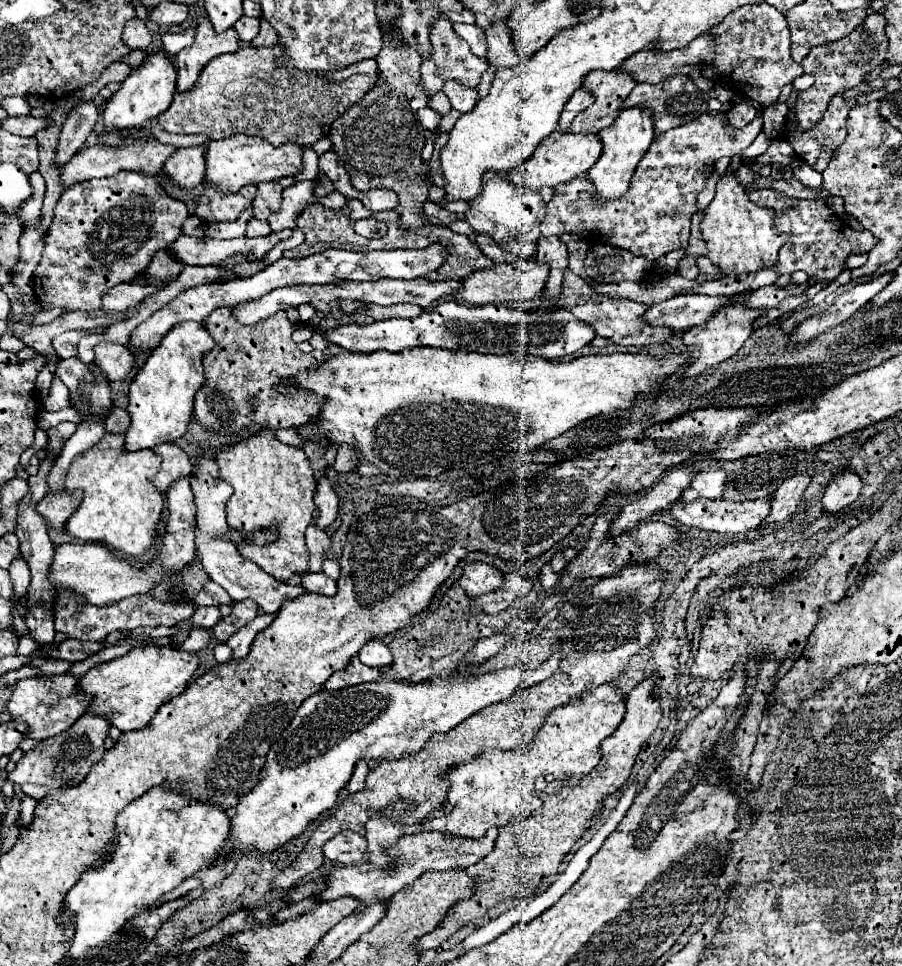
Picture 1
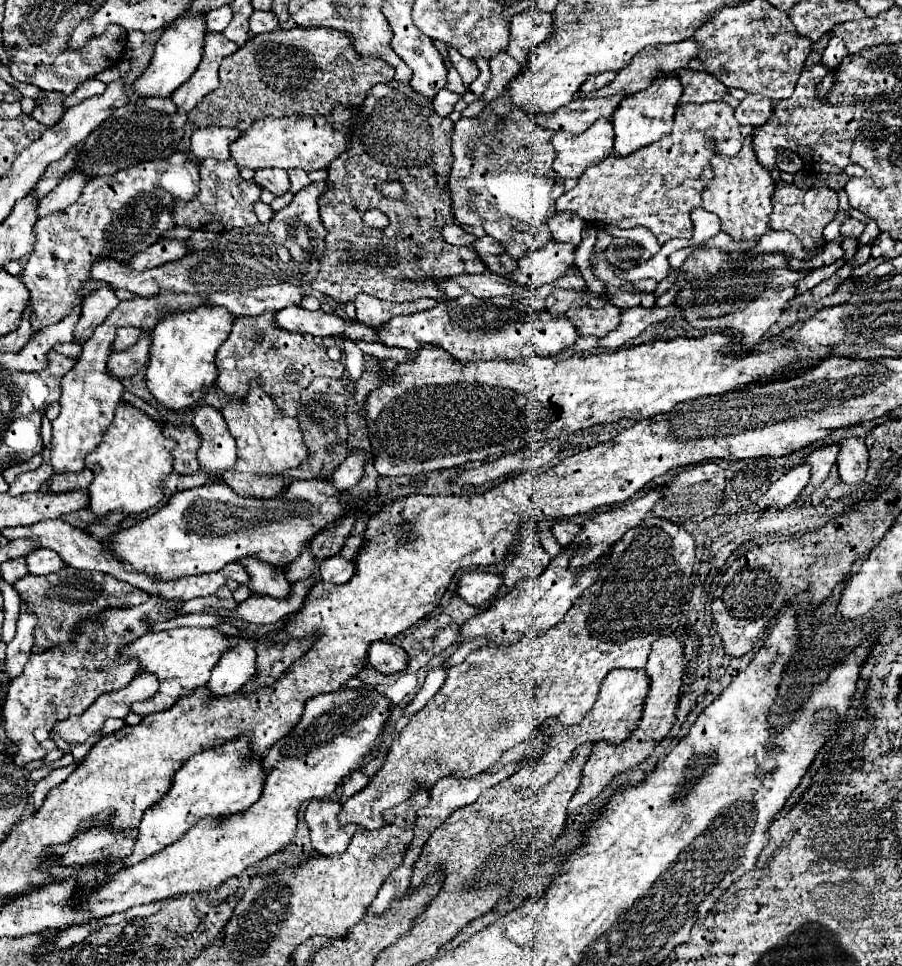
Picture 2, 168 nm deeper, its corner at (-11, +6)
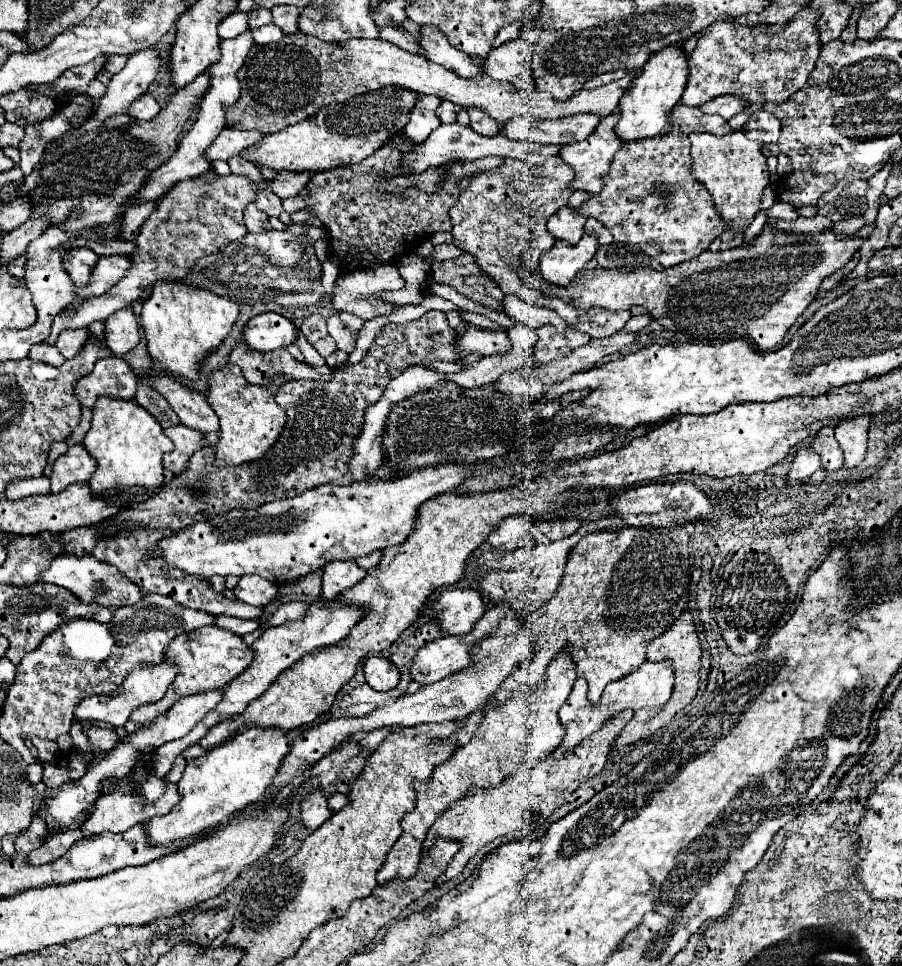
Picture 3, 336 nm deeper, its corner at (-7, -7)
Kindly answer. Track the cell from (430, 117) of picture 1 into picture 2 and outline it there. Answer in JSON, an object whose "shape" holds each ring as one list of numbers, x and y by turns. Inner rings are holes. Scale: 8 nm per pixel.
{"shape":[[441,89,439,95,433,99,433,107,435,107,435,111,437,111,441,117,447,117,447,115,453,111,453,107,455,107,455,103,457,103,459,99,461,99,461,95,451,93,449,89]]}

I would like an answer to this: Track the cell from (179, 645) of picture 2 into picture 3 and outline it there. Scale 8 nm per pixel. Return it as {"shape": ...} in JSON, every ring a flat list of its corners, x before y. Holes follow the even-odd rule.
{"shape":[[203,626,199,630,179,634,175,640,171,640,171,648,167,648,165,660,171,664,177,664,179,672,177,672,175,680,171,682,169,690,165,692,165,698,161,698,159,702,153,702,153,704,145,704,131,714,131,720,141,726,147,726,147,724,151,724,151,720,157,720,159,716,163,716,163,712,167,712,173,704,177,704,177,700,181,700,185,696,227,686,235,676,239,676,251,664,253,652,249,646,245,646,241,636,237,636,229,630,217,628,217,626]]}

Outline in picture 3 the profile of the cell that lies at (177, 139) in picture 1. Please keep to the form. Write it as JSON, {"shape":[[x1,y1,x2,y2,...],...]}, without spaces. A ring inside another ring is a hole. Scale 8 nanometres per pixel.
{"shape":[[143,94,141,98,137,98,131,104,129,116,135,118,135,120,151,120,151,118,155,118,159,114,159,110,161,110,161,106,155,102,155,98,149,96,149,94]]}

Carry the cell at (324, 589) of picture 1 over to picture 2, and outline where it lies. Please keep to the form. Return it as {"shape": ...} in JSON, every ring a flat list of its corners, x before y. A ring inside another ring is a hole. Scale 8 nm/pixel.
{"shape":[[333,555,325,559,321,565,321,579,329,583,347,583,353,577,353,573,355,573,355,563,341,555]]}

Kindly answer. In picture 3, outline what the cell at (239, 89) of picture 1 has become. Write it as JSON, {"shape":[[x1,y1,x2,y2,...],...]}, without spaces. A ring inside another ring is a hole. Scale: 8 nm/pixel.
{"shape":[[297,32,291,36,283,36,275,44,253,46,237,76,241,84,241,98,231,108,227,108,227,128,259,130,263,134,273,134,283,130,285,126,297,124,313,116,323,106,347,102,355,96,377,92,385,86,399,86,419,94,435,94,463,108,479,106,499,124,505,124,515,116,533,116,539,120,559,120,581,112,607,116,617,108,619,98,625,94,637,72,627,72,625,78,595,90,579,90,567,102,555,102,549,92,525,92,521,88,515,88,513,84,497,82,487,74,473,80,459,78,455,76,455,72,449,72,443,66,433,64,417,54,409,54,381,38,351,38,343,44,331,44,315,36,303,36,303,32]]}

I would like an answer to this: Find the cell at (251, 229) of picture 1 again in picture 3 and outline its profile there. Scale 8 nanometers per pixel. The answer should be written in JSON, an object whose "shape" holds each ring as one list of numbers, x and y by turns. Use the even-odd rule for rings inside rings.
{"shape":[[249,204,245,208,245,226,247,226,249,232,263,232,263,230,271,228,269,226,269,216,265,212,259,212,255,208,255,204]]}

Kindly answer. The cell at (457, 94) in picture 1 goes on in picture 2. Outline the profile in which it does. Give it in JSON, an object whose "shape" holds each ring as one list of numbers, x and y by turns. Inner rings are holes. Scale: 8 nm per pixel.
{"shape":[[449,45,449,57,451,57,451,63,455,65,455,69,461,73,463,83,465,83,465,85,471,85,471,83,477,79,477,75,479,75,479,69,477,69,477,65,473,63,473,59,463,57,463,55,461,55,455,47,451,47,451,45]]}

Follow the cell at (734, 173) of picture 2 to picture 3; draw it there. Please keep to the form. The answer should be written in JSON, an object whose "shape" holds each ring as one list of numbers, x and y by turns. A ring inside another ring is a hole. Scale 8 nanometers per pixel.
{"shape":[[741,130,723,138,715,138,707,132,691,134,689,138,695,180,701,182,713,196,715,210,719,212,725,230,743,232,761,210,761,196,765,186,769,186,769,168,765,164,761,144,747,140]]}

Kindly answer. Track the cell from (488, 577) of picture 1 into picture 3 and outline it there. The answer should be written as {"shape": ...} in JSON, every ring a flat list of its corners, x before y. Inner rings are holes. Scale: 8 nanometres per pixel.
{"shape":[[455,588,445,590,437,604,437,618,441,624,441,630,445,634,467,634,471,628,481,620,485,612,483,596,479,596,479,590,473,588]]}

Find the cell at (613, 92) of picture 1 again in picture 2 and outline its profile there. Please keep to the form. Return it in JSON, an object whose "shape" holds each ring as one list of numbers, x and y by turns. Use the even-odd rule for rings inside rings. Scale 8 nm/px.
{"shape":[[619,95,603,99,577,99,565,107,559,107,551,117,543,117,541,113,533,115,529,111,527,115,539,127,551,131,569,131,573,135,579,135,587,131,599,117,611,117,619,103,621,103]]}

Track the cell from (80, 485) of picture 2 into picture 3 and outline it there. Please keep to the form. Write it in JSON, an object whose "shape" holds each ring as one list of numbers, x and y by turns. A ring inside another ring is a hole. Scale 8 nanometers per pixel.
{"shape":[[83,444,69,446,69,450,59,456,53,464,53,474,51,474,51,494,59,494,71,484,81,484,87,482,97,464,95,458,89,456,89,452,83,448]]}

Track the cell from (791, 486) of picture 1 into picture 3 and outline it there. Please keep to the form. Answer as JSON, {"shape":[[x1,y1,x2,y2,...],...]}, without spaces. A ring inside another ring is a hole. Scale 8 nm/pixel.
{"shape":[[835,426,821,428,817,438,811,444,811,448,815,448,815,452,819,454,821,466,827,474,833,474,835,470,839,470,843,466,843,452,833,436,833,430,835,430]]}

